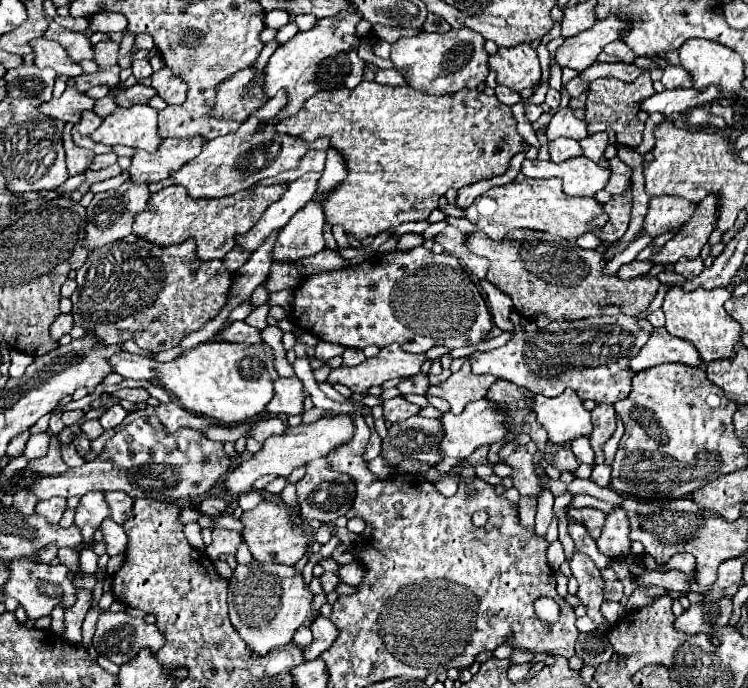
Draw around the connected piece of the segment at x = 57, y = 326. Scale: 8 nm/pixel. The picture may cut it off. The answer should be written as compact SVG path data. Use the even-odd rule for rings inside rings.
M58 315L56 321L50 325L50 339L60 341L62 335L70 333L72 329L72 315Z

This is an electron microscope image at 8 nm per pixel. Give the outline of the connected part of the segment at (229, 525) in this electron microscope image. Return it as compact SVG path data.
M224 513L224 515L218 515L212 519L214 521L214 527L222 529L232 529L232 531L238 531L240 533L240 521L234 519L230 513Z

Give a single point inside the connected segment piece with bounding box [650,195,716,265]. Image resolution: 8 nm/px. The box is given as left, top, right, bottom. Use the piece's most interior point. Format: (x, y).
(688, 241)

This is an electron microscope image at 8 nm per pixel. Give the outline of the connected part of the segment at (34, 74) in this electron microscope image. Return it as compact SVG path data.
M20 65L16 69L8 69L2 79L6 81L8 97L40 97L42 101L46 101L48 97L52 97L56 71Z

